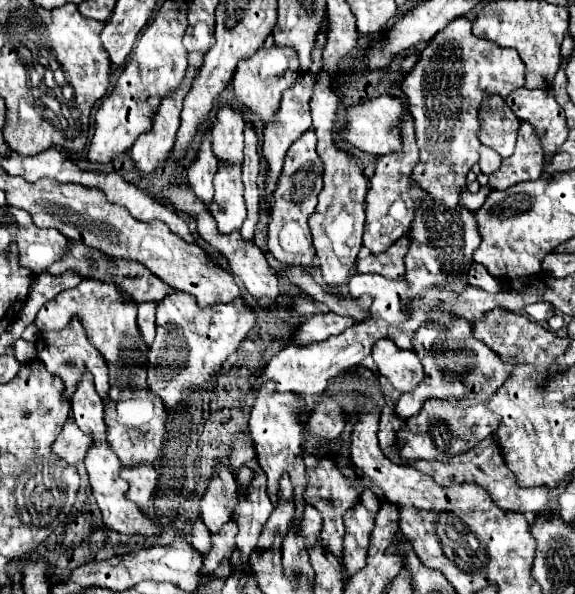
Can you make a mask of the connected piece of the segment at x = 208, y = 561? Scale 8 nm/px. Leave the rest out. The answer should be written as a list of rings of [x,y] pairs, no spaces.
[[[234,519],[228,521],[228,525],[224,525],[220,529],[220,533],[210,533],[210,537],[212,537],[212,549],[204,557],[204,565],[202,565],[202,573],[204,575],[210,573],[210,571],[214,571],[220,565],[222,559],[228,559],[234,553],[234,549],[236,549],[236,541],[234,541],[236,533],[238,533],[238,529],[236,529]]]

